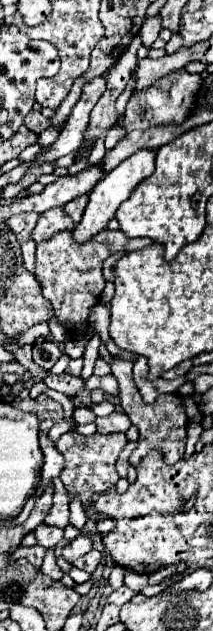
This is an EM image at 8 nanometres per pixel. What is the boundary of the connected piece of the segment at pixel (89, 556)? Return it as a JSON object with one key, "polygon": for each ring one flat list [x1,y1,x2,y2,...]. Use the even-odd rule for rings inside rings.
{"polygon":[[92,549,92,553,86,553,84,557,80,557,80,559,74,563,74,567,84,569,84,571,88,571,88,573,94,573,100,563,102,563,102,553,96,551,96,549]]}

